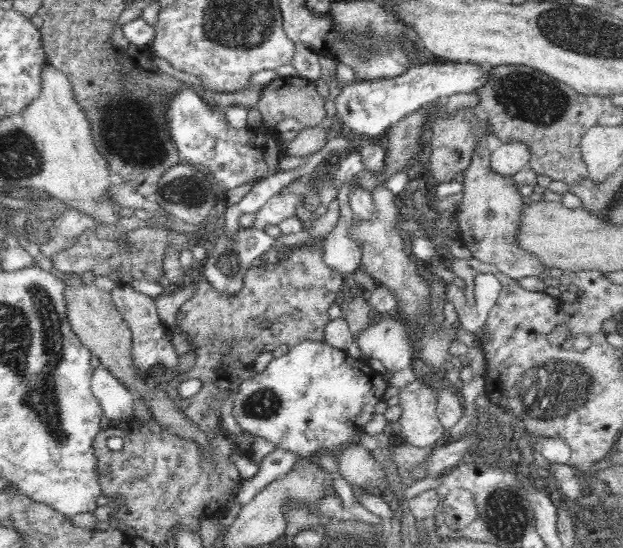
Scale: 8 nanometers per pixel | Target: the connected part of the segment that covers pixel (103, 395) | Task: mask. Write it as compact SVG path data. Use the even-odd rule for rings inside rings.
M96 368L91 377L94 398L103 410L103 416L111 419L114 426L123 426L132 420L135 406L131 392L106 368Z

